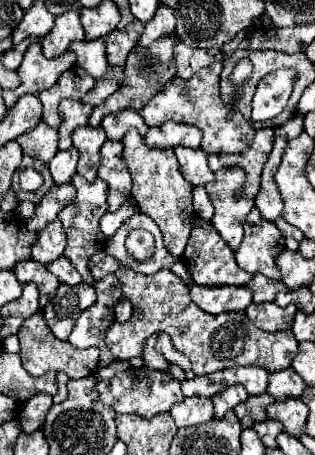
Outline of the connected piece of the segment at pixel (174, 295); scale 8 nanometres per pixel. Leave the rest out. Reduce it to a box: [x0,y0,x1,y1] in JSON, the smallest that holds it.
[90,252,298,374]

